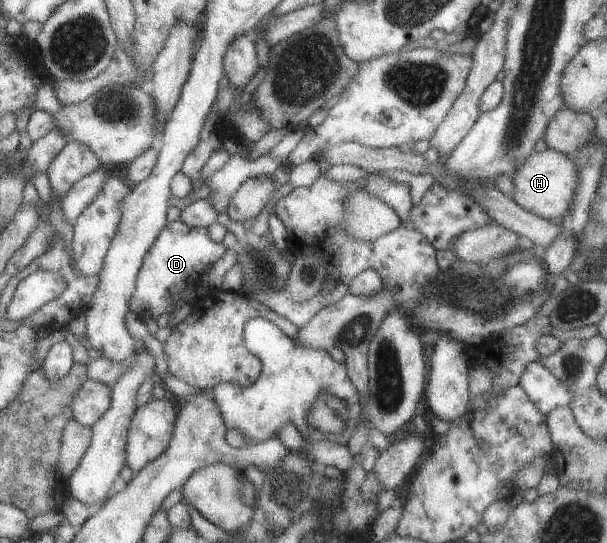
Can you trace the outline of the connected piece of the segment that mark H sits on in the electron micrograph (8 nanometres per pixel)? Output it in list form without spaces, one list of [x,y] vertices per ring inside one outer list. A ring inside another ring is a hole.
[[[547,148],[543,152],[532,152],[510,177],[514,185],[511,199],[518,206],[540,218],[559,222],[568,212],[573,201],[578,171],[568,155]]]

